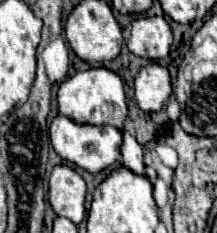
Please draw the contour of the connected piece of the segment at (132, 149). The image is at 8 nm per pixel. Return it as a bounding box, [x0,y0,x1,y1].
[122,133,146,175]

